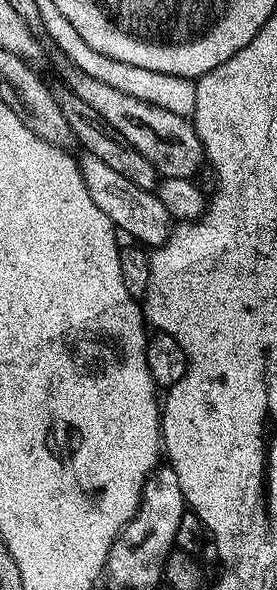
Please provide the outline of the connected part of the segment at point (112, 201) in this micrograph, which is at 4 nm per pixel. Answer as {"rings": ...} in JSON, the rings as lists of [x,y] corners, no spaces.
{"rings":[[[81,152],[80,169],[78,175],[86,183],[86,191],[90,191],[90,199],[116,226],[121,234],[129,233],[133,242],[144,247],[155,247],[167,239],[172,233],[174,222],[172,216],[166,211],[166,207],[160,202],[159,196],[153,190],[139,189],[130,183],[130,179],[118,175],[102,159],[94,159],[94,155]]]}

